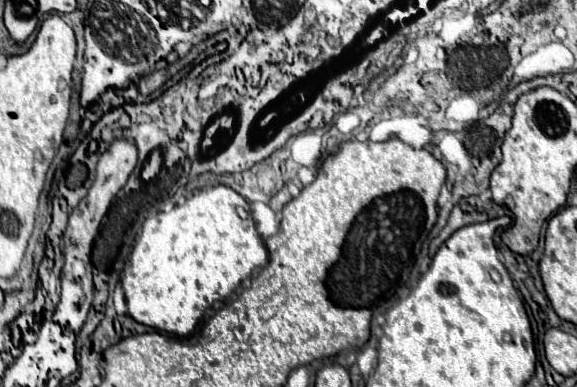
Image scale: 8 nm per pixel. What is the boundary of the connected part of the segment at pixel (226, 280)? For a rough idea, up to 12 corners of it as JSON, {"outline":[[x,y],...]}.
{"outline":[[201,189],[143,223],[129,317],[187,337],[267,249],[247,201]]}

